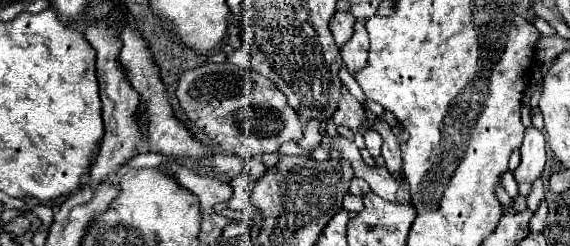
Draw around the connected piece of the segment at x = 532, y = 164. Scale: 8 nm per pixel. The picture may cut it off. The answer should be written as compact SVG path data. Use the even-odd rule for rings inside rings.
M528 127L526 129L526 137L524 137L524 145L520 149L522 155L522 163L520 167L514 171L514 179L516 183L534 183L546 165L546 139L542 135L542 131L538 131L536 127Z

